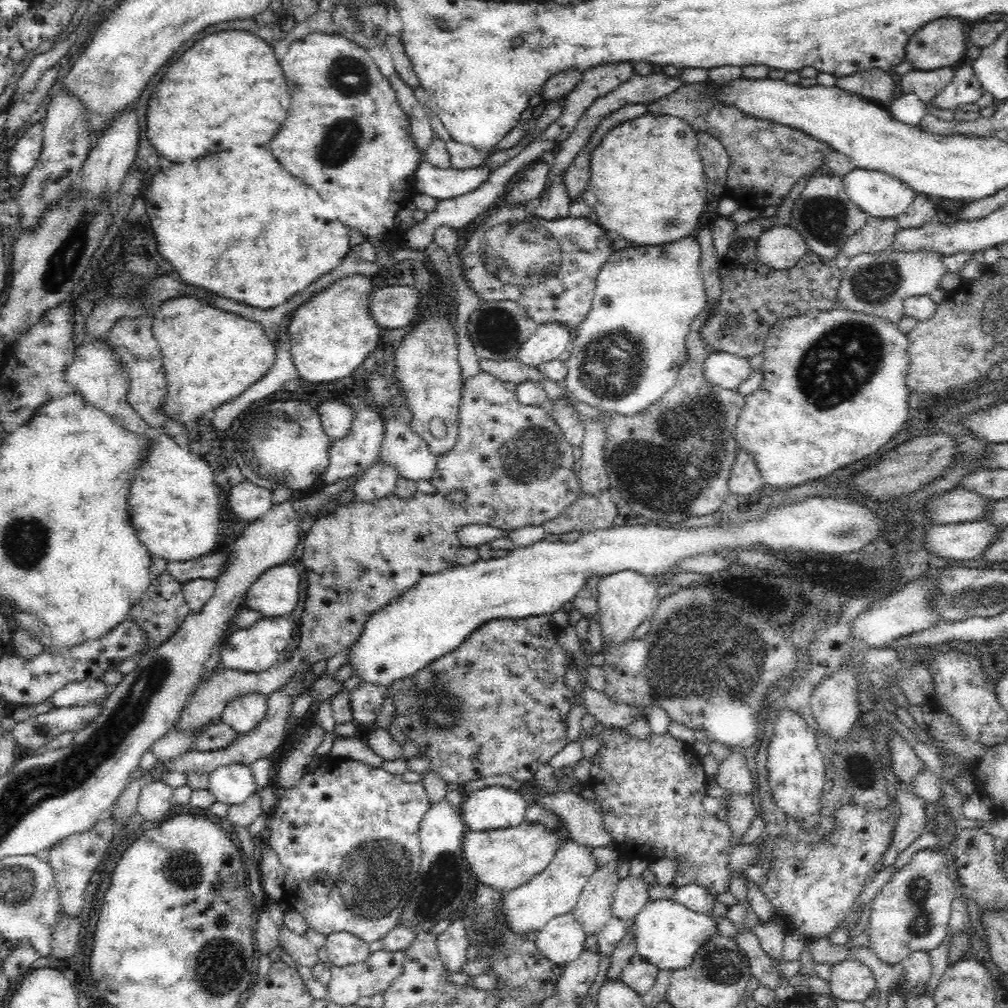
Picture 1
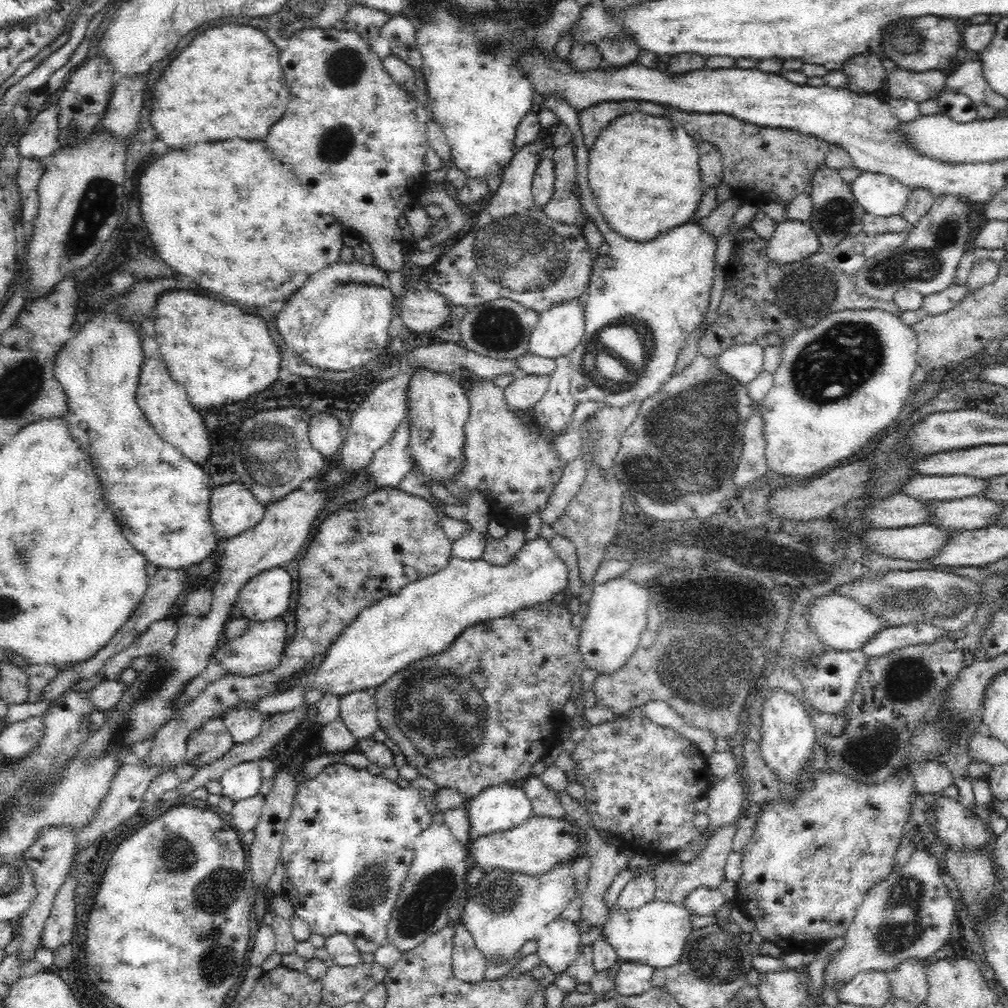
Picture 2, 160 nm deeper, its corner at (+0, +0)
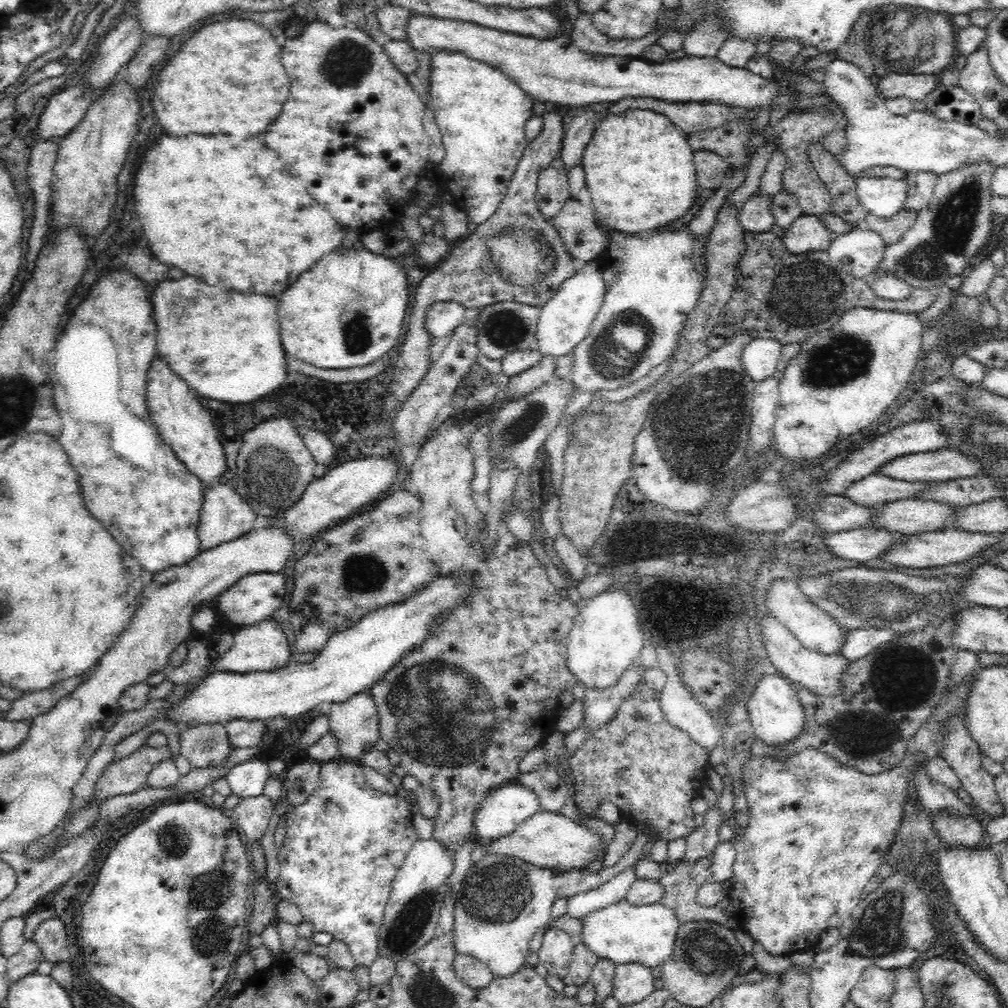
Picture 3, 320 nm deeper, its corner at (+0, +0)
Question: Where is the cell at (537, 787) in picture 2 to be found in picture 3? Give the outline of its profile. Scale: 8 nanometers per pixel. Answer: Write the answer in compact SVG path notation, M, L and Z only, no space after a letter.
M643 681L638 690L623 700L618 712L607 725L587 735L586 744L578 748L568 761L573 778L575 778L573 791L555 767L550 767L546 762L536 765L532 771L519 774L516 782L536 793L542 811L558 813L564 806L568 795L575 792L575 804L582 815L594 814L592 808L599 806L599 801L603 798L603 800L613 802L620 809L624 819L636 825L646 824L648 828L656 832L658 839L670 841L683 836L687 837L697 829L692 802L707 785L710 750L692 741L687 732L676 729L665 719L660 706L660 697L656 696L657 693Z

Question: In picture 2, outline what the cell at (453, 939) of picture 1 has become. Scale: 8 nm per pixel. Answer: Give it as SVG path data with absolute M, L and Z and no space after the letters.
M460 924L456 927L453 940L452 959L451 967L457 980L464 980L470 985L486 980L485 972L489 963L476 948L471 934Z

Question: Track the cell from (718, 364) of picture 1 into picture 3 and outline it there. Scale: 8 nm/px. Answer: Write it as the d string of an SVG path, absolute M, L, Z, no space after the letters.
M775 338L754 339L743 348L741 361L750 378L758 383L773 376L777 364L783 359L783 346Z

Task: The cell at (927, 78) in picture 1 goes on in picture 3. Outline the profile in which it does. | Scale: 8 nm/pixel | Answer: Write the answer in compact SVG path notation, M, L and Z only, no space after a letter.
M887 73L884 77L874 79L877 92L882 99L904 96L910 101L924 101L939 85L938 75Z

